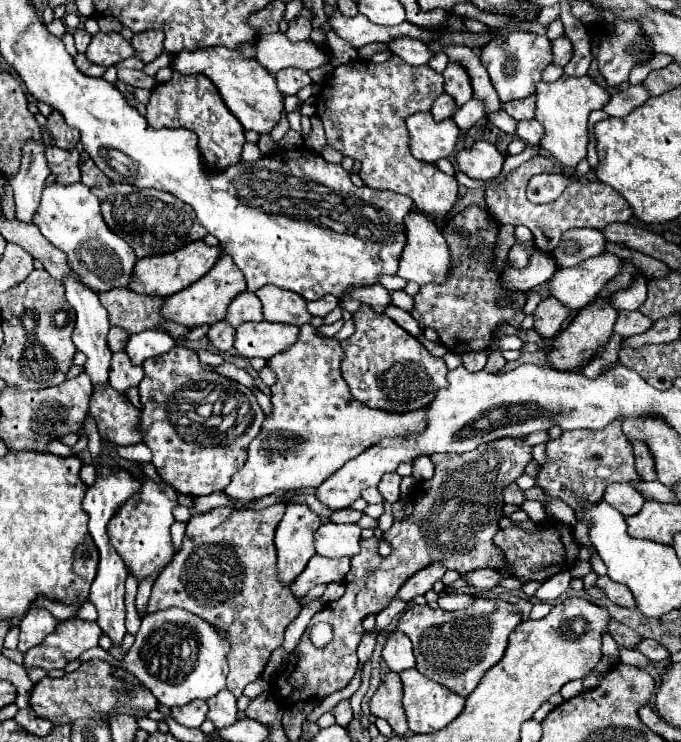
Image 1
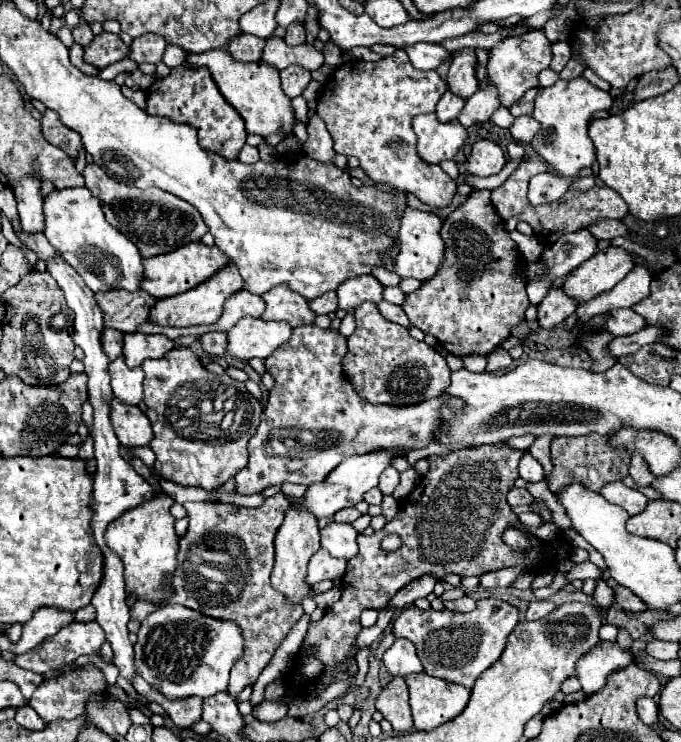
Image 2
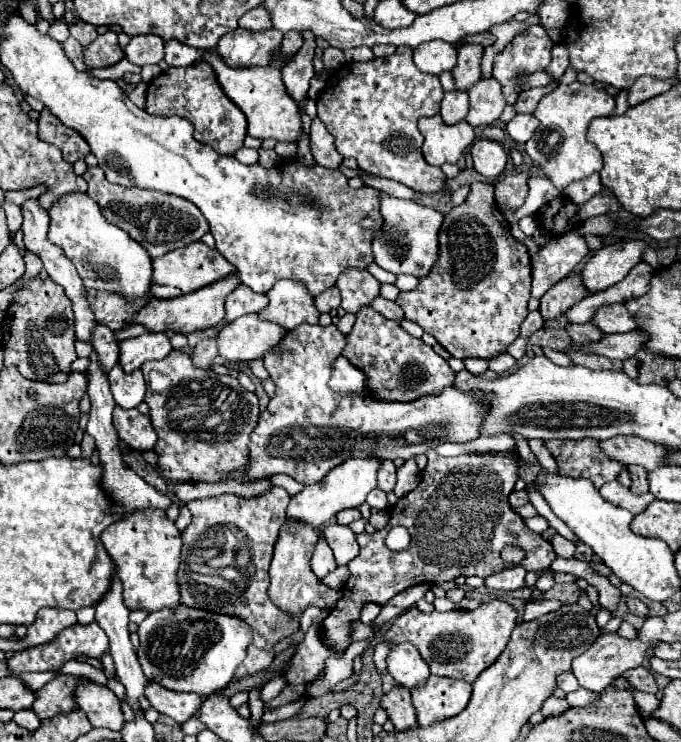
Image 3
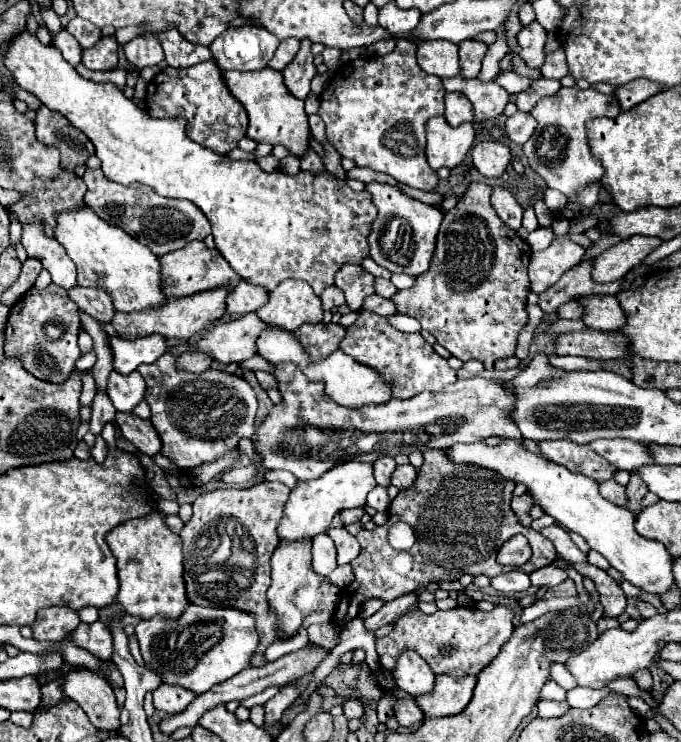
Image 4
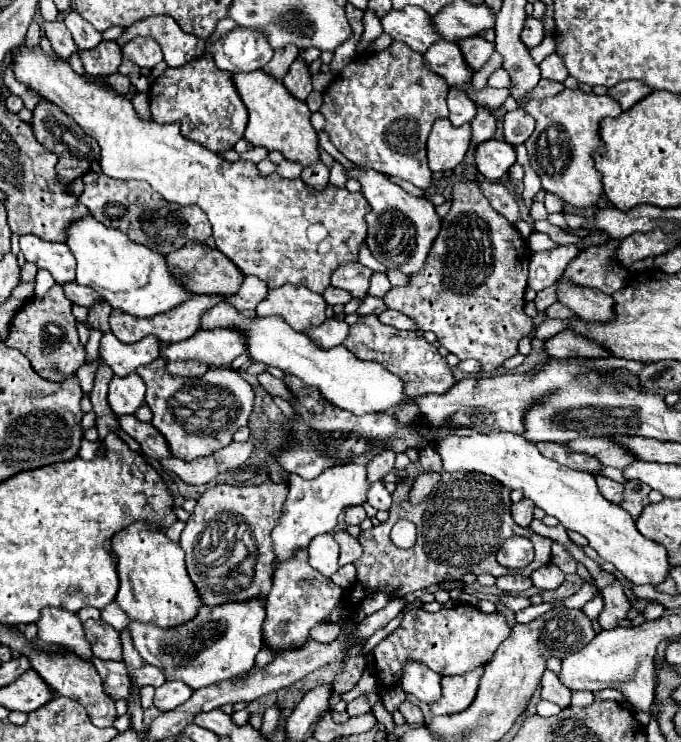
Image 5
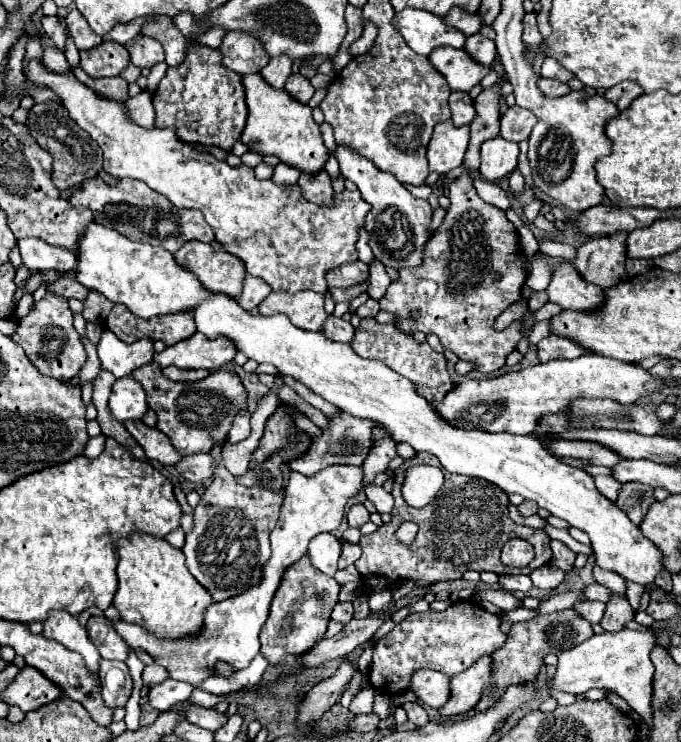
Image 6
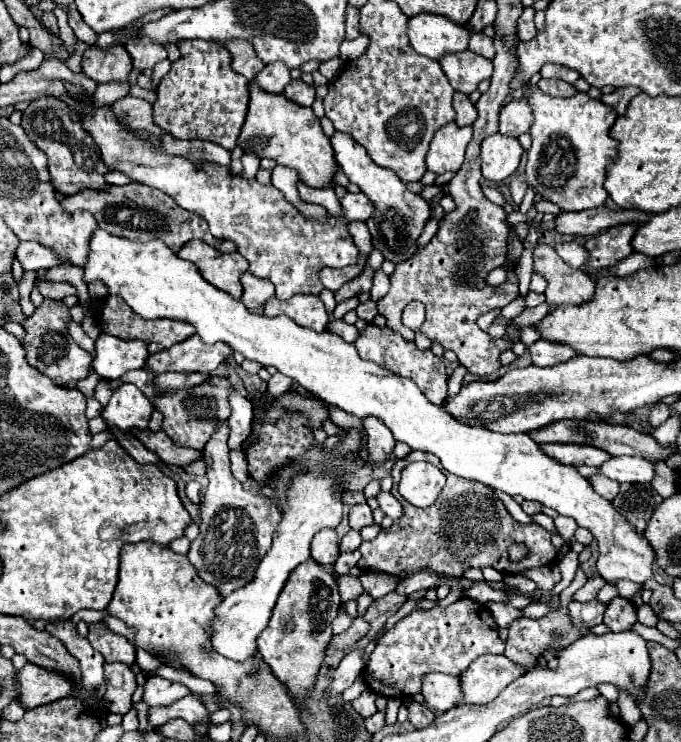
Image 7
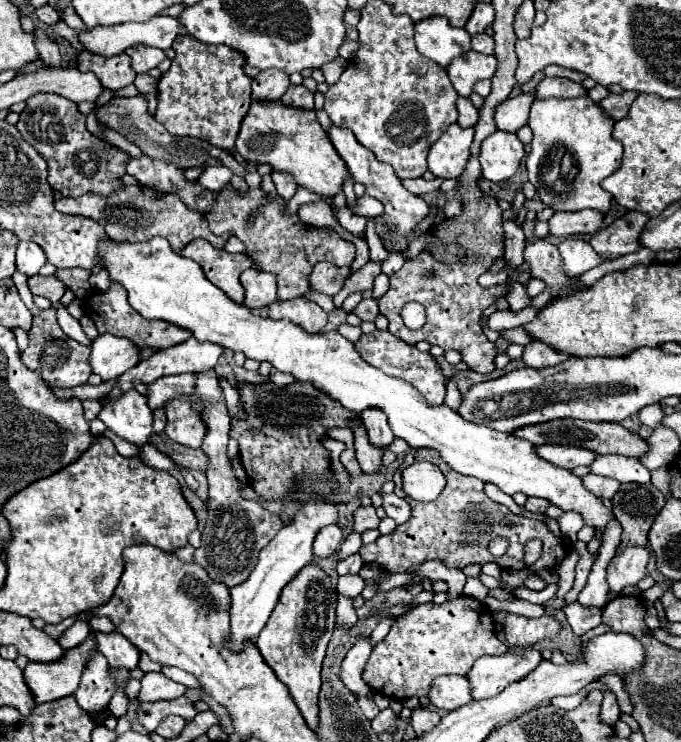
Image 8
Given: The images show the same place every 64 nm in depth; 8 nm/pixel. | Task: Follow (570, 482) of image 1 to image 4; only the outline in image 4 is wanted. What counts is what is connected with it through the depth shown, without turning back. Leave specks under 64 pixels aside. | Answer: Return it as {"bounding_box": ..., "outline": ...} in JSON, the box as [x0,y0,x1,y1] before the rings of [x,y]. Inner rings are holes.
{"bounding_box":[538,440,616,482],"outline":[[[544,440],[538,446],[552,462],[568,468],[570,472],[580,472],[596,482],[610,480],[616,472],[616,466],[590,450],[588,444],[576,444],[572,440]]]}

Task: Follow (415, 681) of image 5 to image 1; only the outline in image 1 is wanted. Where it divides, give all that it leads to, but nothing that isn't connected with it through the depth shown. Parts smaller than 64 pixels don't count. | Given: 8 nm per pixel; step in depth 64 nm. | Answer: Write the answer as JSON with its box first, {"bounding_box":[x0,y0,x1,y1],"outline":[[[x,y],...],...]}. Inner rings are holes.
{"bounding_box":[382,630,414,672],"outline":[[[392,630],[386,644],[384,644],[384,652],[382,652],[386,664],[390,670],[394,672],[402,672],[412,668],[414,664],[414,656],[412,656],[412,644],[408,640],[408,636],[404,632]]]}

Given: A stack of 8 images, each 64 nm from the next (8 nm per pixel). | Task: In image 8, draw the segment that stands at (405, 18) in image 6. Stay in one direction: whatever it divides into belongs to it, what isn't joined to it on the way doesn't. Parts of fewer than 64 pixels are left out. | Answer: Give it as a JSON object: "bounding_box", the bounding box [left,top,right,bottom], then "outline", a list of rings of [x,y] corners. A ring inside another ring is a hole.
{"bounding_box":[414,16,470,66],"outline":[[[436,16],[414,24],[414,42],[422,56],[438,62],[440,66],[448,66],[450,60],[468,52],[470,34],[464,28],[450,26],[442,16]]]}

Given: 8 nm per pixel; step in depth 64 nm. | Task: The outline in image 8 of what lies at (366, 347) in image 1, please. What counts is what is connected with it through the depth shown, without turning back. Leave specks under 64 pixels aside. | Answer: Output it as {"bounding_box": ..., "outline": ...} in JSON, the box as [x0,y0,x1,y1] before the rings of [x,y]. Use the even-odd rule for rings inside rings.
{"bounding_box":[354,330,446,406],"outline":[[[374,330],[370,334],[362,334],[360,340],[354,344],[358,354],[372,366],[380,368],[382,372],[388,372],[390,376],[398,376],[402,380],[408,380],[414,384],[414,388],[418,388],[424,398],[430,404],[440,406],[444,402],[444,394],[446,394],[446,378],[440,370],[440,366],[436,364],[436,360],[430,356],[430,352],[420,352],[416,346],[406,344],[404,340],[396,338],[394,334],[390,334],[388,330]]]}

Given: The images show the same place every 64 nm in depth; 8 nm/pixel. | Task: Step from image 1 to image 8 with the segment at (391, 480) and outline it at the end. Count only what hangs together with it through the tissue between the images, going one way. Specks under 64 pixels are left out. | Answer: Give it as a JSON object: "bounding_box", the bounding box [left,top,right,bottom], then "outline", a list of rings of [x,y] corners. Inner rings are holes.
{"bounding_box":[360,408,394,448],"outline":[[[372,408],[368,412],[362,412],[360,418],[362,418],[362,422],[364,422],[366,430],[368,430],[372,446],[386,448],[386,446],[392,444],[394,436],[392,436],[392,430],[388,428],[388,420],[384,420],[382,412],[376,412],[376,408]]]}

